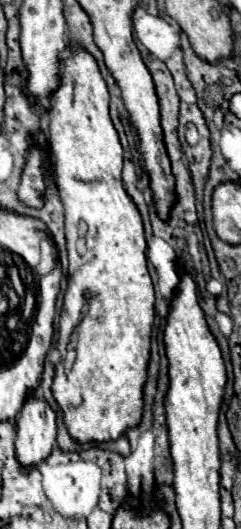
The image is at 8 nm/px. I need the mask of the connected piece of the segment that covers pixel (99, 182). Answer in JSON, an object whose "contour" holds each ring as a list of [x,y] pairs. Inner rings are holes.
{"contour":[[[71,44],[69,46],[69,58],[63,62],[65,68],[61,72],[61,84],[59,90],[53,92],[51,96],[51,108],[49,108],[49,120],[51,126],[47,130],[49,134],[49,154],[51,160],[55,164],[53,172],[55,172],[55,184],[57,184],[57,192],[63,204],[63,214],[65,214],[65,236],[67,236],[67,252],[69,252],[69,276],[67,276],[67,292],[65,292],[65,300],[63,300],[63,312],[61,312],[61,320],[59,320],[59,340],[57,340],[57,348],[59,352],[65,350],[65,344],[69,342],[71,332],[77,326],[77,346],[75,346],[75,362],[71,366],[71,370],[65,370],[63,364],[55,366],[55,380],[53,380],[53,398],[57,402],[57,406],[63,412],[63,424],[69,432],[69,436],[79,442],[113,442],[117,438],[121,438],[125,434],[125,430],[135,428],[141,422],[143,416],[143,388],[147,382],[147,366],[149,366],[149,356],[151,356],[151,328],[153,328],[153,318],[155,318],[155,310],[153,310],[153,302],[155,302],[155,294],[153,294],[153,284],[151,284],[151,276],[147,270],[147,258],[145,258],[145,234],[143,234],[143,224],[141,224],[141,216],[139,210],[135,206],[135,202],[131,200],[131,196],[125,192],[123,182],[121,182],[121,168],[123,168],[123,150],[121,150],[121,142],[117,136],[117,130],[109,118],[109,92],[105,86],[105,80],[101,78],[99,66],[95,64],[95,58]],[[79,226],[85,226],[85,254],[77,252],[77,240],[79,240]]]}

